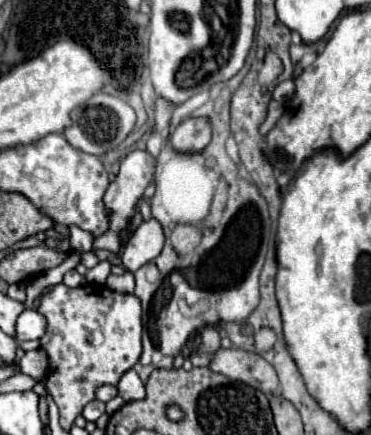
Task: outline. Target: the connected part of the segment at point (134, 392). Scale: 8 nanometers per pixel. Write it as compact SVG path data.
M134 369L126 371L116 387L118 387L118 395L120 395L126 403L128 403L128 401L140 401L140 399L146 397L144 383L140 381L140 377L138 377L138 373L136 373Z

